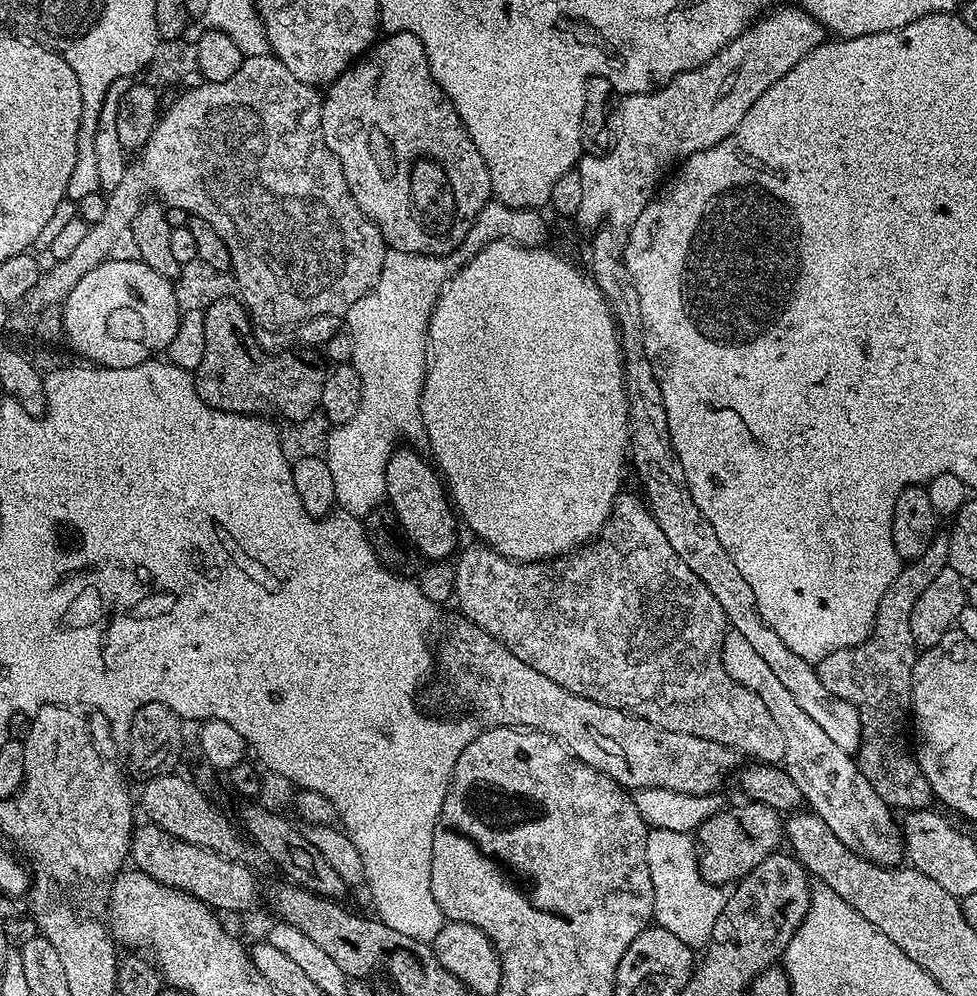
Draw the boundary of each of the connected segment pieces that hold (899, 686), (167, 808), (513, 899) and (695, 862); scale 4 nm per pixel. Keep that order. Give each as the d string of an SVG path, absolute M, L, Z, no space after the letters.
M937 533L927 548L926 554L905 565L897 573L894 582L887 587L886 593L883 594L882 600L878 604L875 622L872 624L867 640L856 645L853 649L834 651L824 657L822 661L828 664L828 672L824 672L824 668L820 664L817 665L818 684L825 693L833 695L836 691L836 684L832 684L832 680L828 680L828 676L832 676L832 660L836 660L836 664L840 664L840 660L848 660L850 664L852 664L852 659L860 660L864 664L864 668L872 668L872 672L876 672L876 676L884 676L884 680L888 680L888 688L892 688L892 696L896 696L896 692L900 692L900 700L896 700L896 712L892 712L892 725L898 726L903 723L908 714L907 710L911 707L913 666L916 665L918 659L918 652L910 634L910 612L919 595L926 590L926 586L930 586L934 578L945 571L948 554L949 538L947 533Z
M180 774L159 776L153 780L143 781L138 796L138 804L148 811L147 819L151 823L160 825L177 840L185 840L199 848L205 848L216 852L220 856L226 856L229 860L243 861L244 844L236 837L232 824L222 816L218 809L195 788L188 780L183 780Z
M441 812L436 820L436 829L432 839L432 861L430 862L430 890L434 894L434 902L438 902L440 913L445 921L469 924L484 932L496 948L497 956L508 960L506 962L508 974L516 968L528 968L530 964L540 964L544 960L548 962L548 952L550 952L548 946L554 946L554 940L558 940L560 934L564 934L562 930L558 930L558 924L562 926L562 922L546 914L534 912L524 902L524 898L500 878L500 874L486 862L486 858L488 858L486 854L482 854L480 850L474 850L468 838L464 838L463 832L456 832L456 828L448 828L446 816Z
M651 829L646 840L646 862L654 890L655 923L693 951L706 948L712 939L714 922L726 908L729 891L704 881L695 839L687 832Z

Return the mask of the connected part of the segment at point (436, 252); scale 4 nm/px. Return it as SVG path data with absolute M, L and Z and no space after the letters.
M393 32L385 35L379 42L373 44L361 59L355 61L339 78L333 80L327 92L320 110L320 128L324 132L324 141L328 149L335 154L336 161L342 166L342 174L350 186L350 194L356 199L357 206L368 215L369 220L376 223L378 230L384 235L385 245L398 252L412 252L416 256L431 258L455 253L466 238L467 232L474 226L478 214L490 202L492 183L490 174L486 170L486 162L482 162L482 154L478 154L474 142L468 137L468 131L458 118L447 94L433 78L428 65L428 55L420 39L409 32Z

